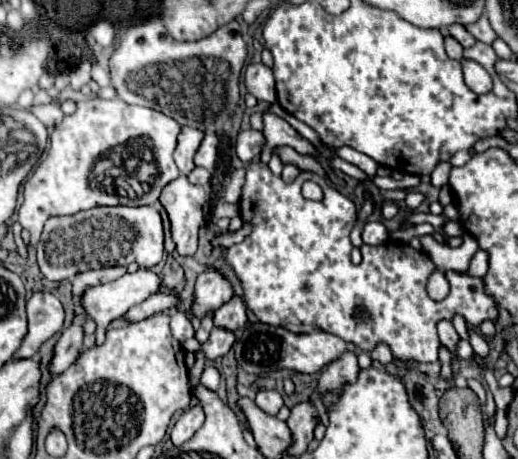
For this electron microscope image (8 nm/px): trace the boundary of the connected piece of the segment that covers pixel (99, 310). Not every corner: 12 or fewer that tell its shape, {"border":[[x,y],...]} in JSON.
{"border":[[150,269],[86,287],[82,309],[96,321],[96,343],[130,307],[158,293]]}

